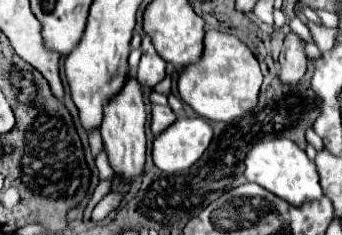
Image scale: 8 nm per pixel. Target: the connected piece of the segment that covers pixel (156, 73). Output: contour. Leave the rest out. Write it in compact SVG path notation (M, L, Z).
M143 36L141 50L143 50L143 56L141 56L141 62L139 62L137 78L143 84L147 84L149 88L153 88L159 80L165 78L165 60L157 54L149 36Z

